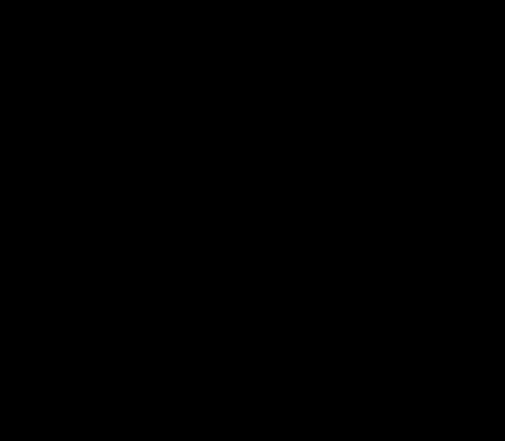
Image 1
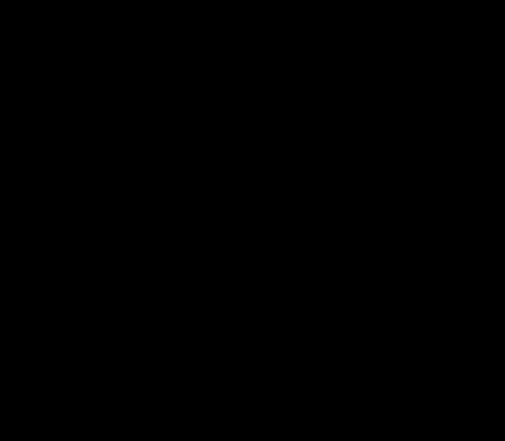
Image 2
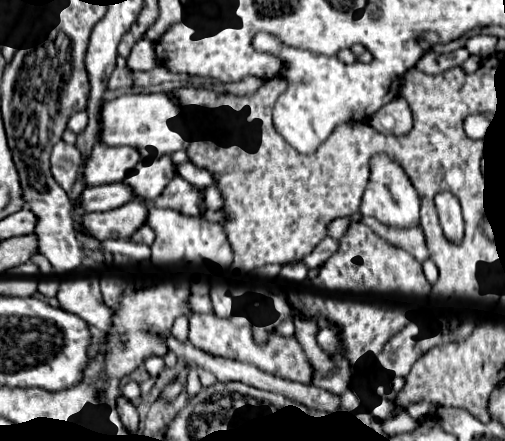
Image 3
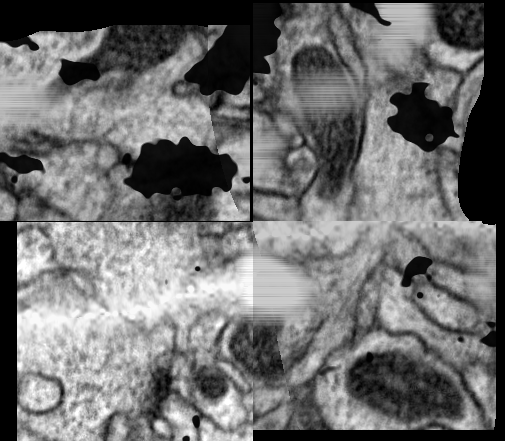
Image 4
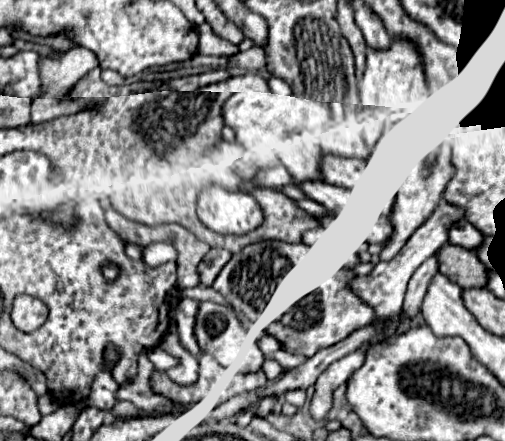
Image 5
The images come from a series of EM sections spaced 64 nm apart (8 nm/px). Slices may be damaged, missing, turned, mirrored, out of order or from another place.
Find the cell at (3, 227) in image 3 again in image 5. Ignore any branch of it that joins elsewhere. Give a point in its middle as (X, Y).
(462, 234)

